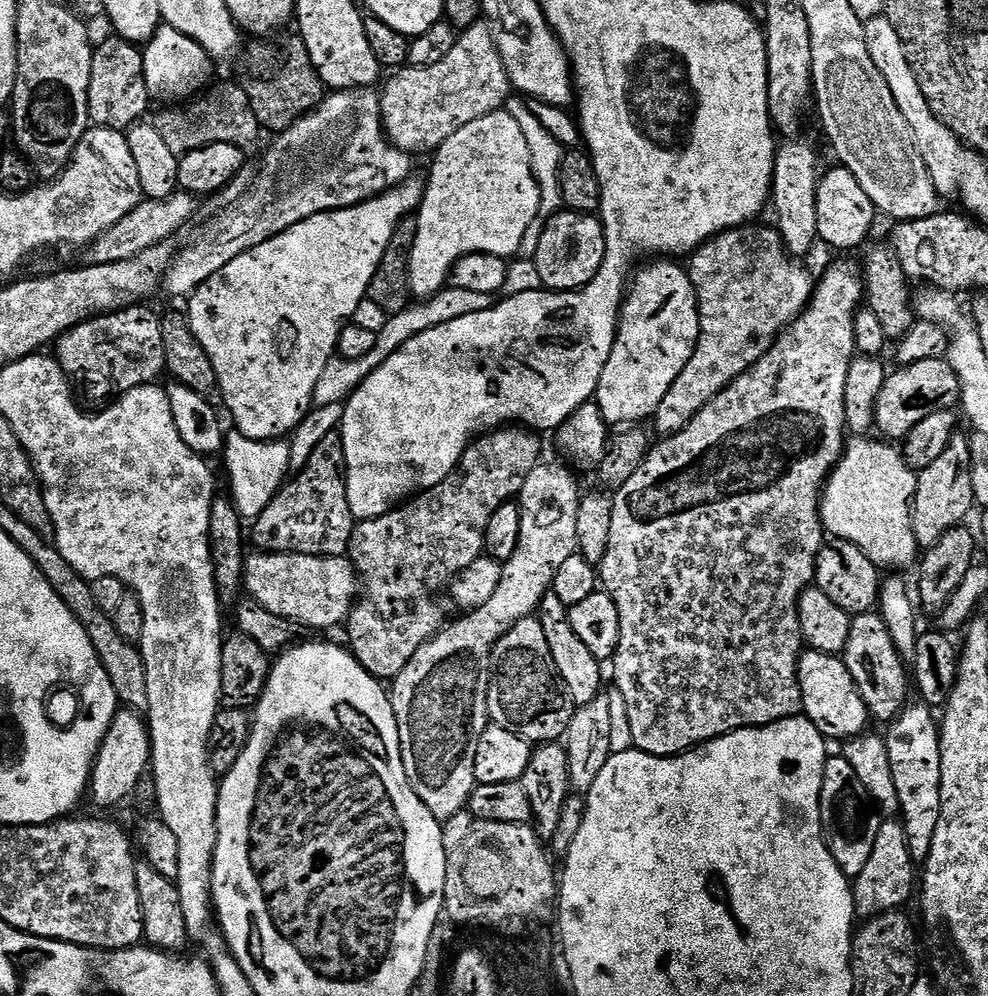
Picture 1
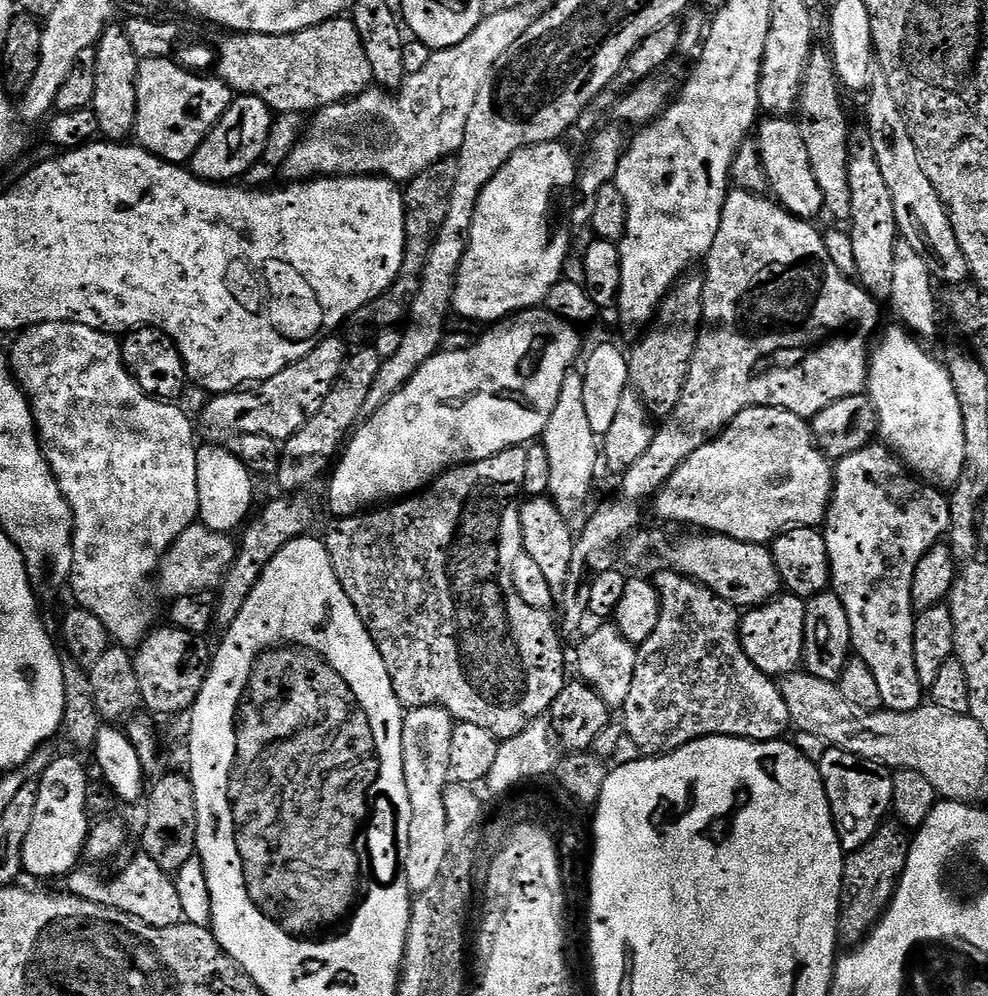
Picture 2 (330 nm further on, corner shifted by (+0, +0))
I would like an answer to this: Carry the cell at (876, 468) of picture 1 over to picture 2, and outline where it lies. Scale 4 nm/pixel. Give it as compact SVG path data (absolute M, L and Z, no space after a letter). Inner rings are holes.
M747 408L742 410L735 418L728 423L728 427L723 432L707 440L701 448L694 450L690 458L686 458L674 470L674 474L664 483L664 487L656 493L654 505L656 512L664 520L669 520L672 524L693 524L693 529L703 530L708 534L717 536L729 536L742 542L751 544L771 545L772 541L781 532L787 532L789 528L814 528L824 523L824 517L828 514L828 505L832 503L834 491L834 464L824 455L823 451L814 443L812 438L812 425L805 417L786 411L785 408Z

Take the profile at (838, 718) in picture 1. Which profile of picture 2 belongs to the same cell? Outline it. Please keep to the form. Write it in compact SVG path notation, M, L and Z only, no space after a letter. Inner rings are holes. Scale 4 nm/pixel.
M781 594L761 608L749 608L740 617L740 645L766 675L783 678L801 671L804 663L804 639L806 638L806 601L801 596Z

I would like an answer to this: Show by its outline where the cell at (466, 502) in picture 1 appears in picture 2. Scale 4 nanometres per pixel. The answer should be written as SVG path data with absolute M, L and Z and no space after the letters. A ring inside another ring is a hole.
M513 446L490 458L460 464L437 476L427 488L399 502L392 502L387 506L365 511L363 514L333 519L331 521L333 524L328 528L328 536L323 537L323 542L330 554L330 562L334 566L334 574L342 590L346 590L346 598L350 598L358 618L364 623L370 638L378 646L378 654L382 654L382 662L386 662L386 670L390 674L390 682L398 702L408 710L436 704L450 713L453 721L482 726L482 730L490 730L490 734L494 734L499 741L514 738L514 734L522 734L526 726L541 719L551 709L554 698L558 698L558 694L566 683L564 648L560 645L562 636L557 625L553 618L551 620L548 617L549 613L545 609L526 606L526 602L522 602L522 598L518 598L514 590L512 577L514 558L518 558L518 554L524 547L520 525L520 505L526 478L527 453L527 447Z

